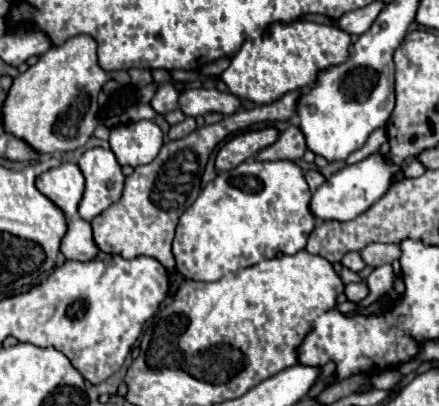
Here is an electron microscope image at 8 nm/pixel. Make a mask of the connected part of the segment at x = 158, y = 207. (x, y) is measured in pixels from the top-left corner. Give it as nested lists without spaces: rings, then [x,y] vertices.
[[[288,92],[272,104],[254,106],[238,110],[232,116],[226,116],[218,124],[202,126],[188,134],[186,138],[166,142],[160,154],[150,162],[136,166],[134,172],[126,178],[124,192],[118,202],[108,206],[102,214],[92,220],[94,242],[98,250],[108,254],[120,254],[122,258],[136,258],[136,256],[152,256],[162,266],[174,270],[174,256],[172,256],[172,240],[174,230],[178,226],[180,216],[184,210],[196,200],[200,192],[200,178],[204,174],[204,166],[212,154],[212,150],[230,134],[244,130],[252,124],[266,122],[266,120],[288,120],[296,110],[296,98],[300,92]]]

